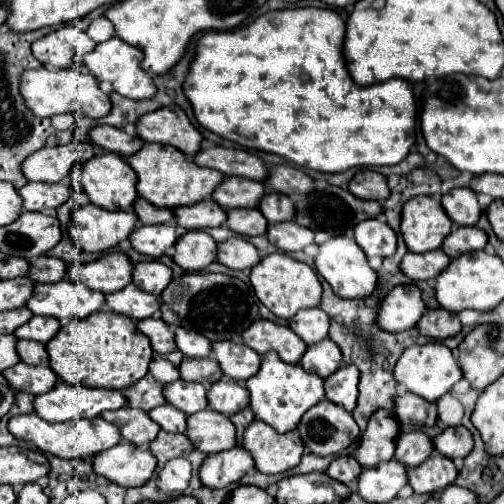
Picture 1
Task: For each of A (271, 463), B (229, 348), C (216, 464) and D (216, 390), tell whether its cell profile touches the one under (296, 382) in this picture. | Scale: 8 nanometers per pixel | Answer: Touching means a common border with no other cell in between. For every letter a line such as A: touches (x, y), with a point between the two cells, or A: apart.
A: touches (273, 427)
B: touches (257, 370)
C: apart
D: touches (249, 393)

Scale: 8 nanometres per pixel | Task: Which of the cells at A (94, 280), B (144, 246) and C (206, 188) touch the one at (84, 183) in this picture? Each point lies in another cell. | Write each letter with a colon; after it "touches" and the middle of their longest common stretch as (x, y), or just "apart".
A: apart
B: apart
C: touches (135, 175)

